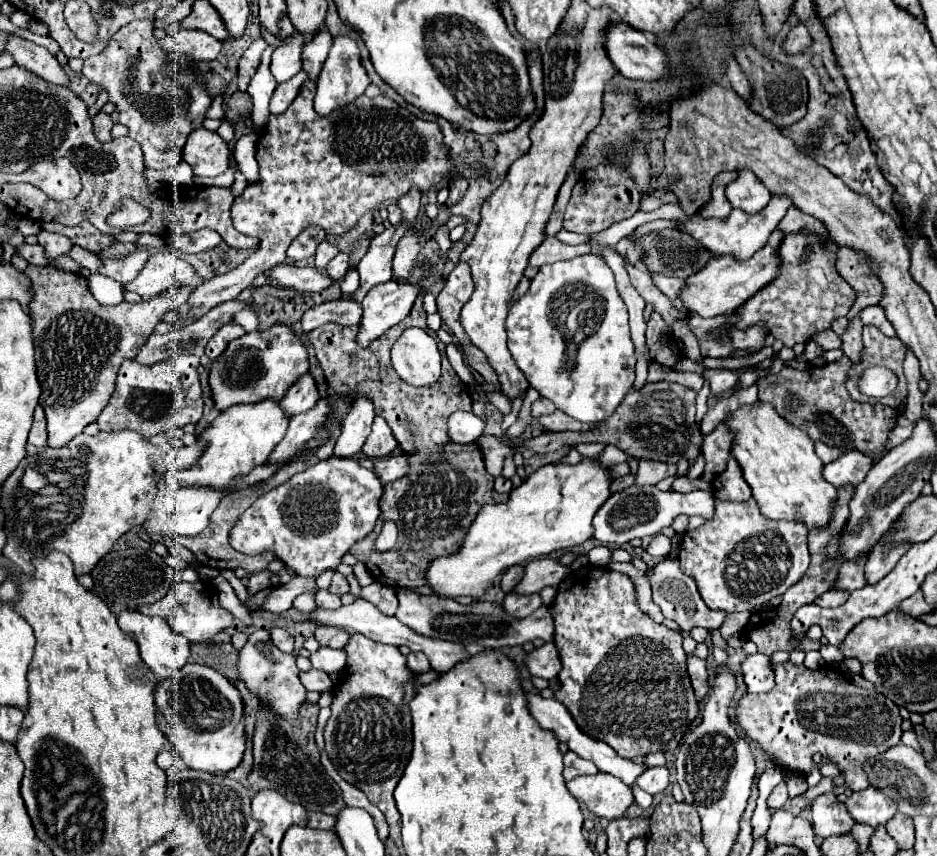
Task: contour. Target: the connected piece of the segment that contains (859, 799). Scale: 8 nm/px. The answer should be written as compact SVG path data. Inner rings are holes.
M872 786L860 792L852 792L846 798L844 806L856 822L868 824L872 828L888 822L888 818L896 814L896 802L892 802L890 796L886 796L884 792Z

